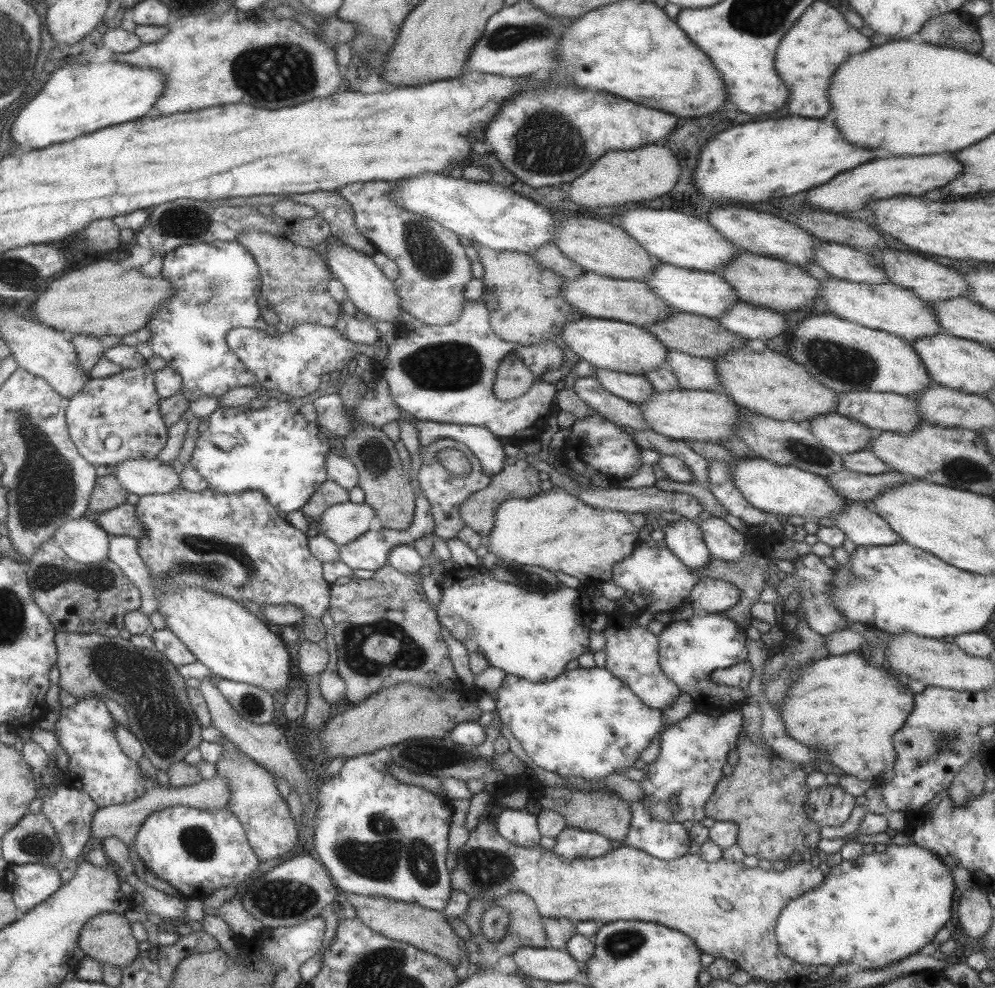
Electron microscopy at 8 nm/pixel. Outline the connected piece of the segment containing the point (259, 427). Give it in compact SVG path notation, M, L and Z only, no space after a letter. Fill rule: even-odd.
M270 397L266 405L260 409L254 409L250 405L230 408L218 406L206 419L209 420L209 428L199 433L191 456L191 464L208 481L209 488L214 492L228 494L249 490L260 491L272 506L288 513L301 510L310 500L310 496L327 480L326 455L331 449L328 438L319 430L316 421L306 420L300 414L299 407L290 401ZM218 432L230 434L236 440L236 444L230 450L220 448L212 440L214 434Z

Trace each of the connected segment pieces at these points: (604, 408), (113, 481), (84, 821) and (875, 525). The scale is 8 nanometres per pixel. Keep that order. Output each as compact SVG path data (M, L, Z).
M595 376L577 378L576 394L595 412L600 412L618 426L630 429L650 429L642 416L642 408L608 392Z
M115 474L100 476L96 479L88 506L92 511L104 512L126 503L128 493Z
M58 784L54 791L48 790L42 798L42 812L55 828L62 844L64 860L73 865L83 859L82 850L86 848L86 842L90 840L90 828L92 828L92 820L94 814L99 810L96 801L84 792L81 788L72 788L64 784Z
M850 501L831 519L846 538L857 546L889 546L902 542L884 518L878 516L865 502Z

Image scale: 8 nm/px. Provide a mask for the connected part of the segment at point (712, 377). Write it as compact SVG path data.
M668 350L666 367L678 378L681 389L717 391L722 389L718 382L716 362L712 359L698 358L677 350Z

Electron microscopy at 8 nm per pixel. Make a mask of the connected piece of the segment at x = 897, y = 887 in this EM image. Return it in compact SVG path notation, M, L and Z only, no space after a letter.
M908 843L905 845L888 844L884 852L874 851L872 854L861 854L852 861L843 860L840 864L830 868L828 875L825 876L824 882L816 888L804 892L802 896L790 900L788 904L781 910L778 916L778 924L776 924L776 936L778 936L778 944L780 950L798 963L802 963L810 967L812 970L820 964L826 966L838 966L842 963L850 964L850 969L880 969L884 968L900 959L918 953L926 944L932 942L936 933L952 918L952 906L954 906L954 892L956 892L956 883L952 877L952 871L942 861L942 856L930 849L922 848L916 843Z

